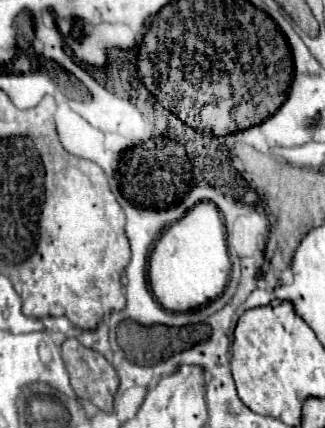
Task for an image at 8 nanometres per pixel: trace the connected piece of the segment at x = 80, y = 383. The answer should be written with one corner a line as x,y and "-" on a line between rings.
68,338
62,344
62,358
76,396
90,400
104,412
112,412
120,382
114,366
100,352
82,346
76,338

